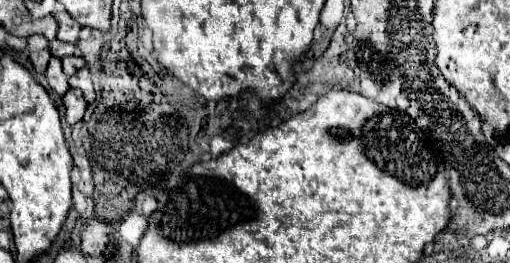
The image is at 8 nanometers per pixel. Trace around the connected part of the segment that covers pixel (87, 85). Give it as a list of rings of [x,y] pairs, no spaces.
[[[82,68],[82,70],[78,70],[74,76],[70,76],[70,78],[68,78],[68,84],[70,84],[70,88],[80,88],[80,90],[84,92],[84,100],[86,100],[88,104],[96,98],[88,68]]]

